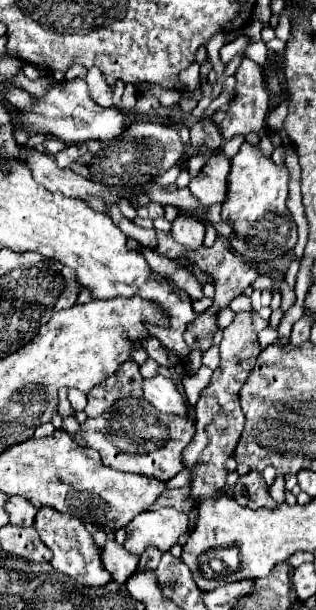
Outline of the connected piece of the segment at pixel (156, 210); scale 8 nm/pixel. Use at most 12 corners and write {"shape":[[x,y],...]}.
{"shape":[[151,202],[139,208],[141,218],[155,220],[163,216],[163,206]]}

